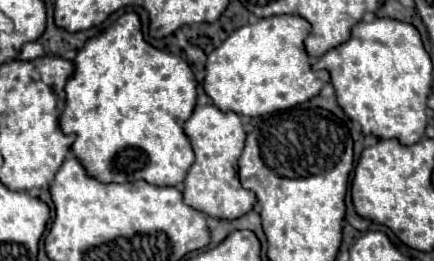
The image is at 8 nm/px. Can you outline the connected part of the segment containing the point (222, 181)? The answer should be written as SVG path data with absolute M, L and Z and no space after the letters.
M196 106L192 116L184 122L184 132L190 138L196 160L186 174L182 196L188 206L194 206L202 214L218 220L234 220L250 212L256 196L244 190L238 180L238 156L242 154L246 132L242 128L240 116L234 112L220 112L216 106Z

